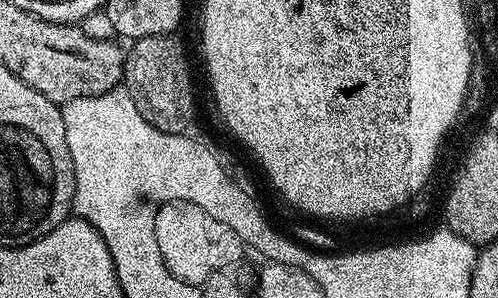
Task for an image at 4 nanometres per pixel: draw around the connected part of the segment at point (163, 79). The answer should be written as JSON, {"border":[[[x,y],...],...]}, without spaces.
{"border":[[[179,36],[138,37],[124,54],[123,88],[134,99],[137,111],[158,131],[188,133],[196,117],[196,93],[192,90],[192,69]]]}

